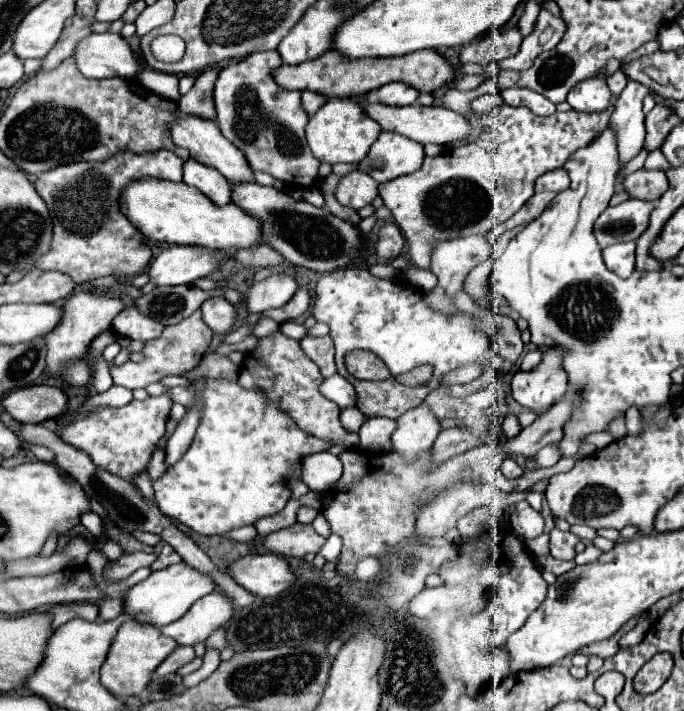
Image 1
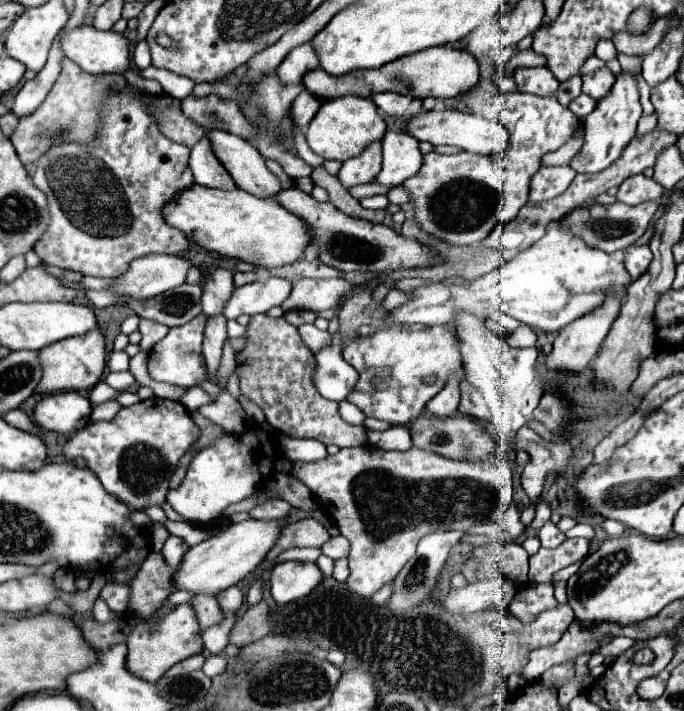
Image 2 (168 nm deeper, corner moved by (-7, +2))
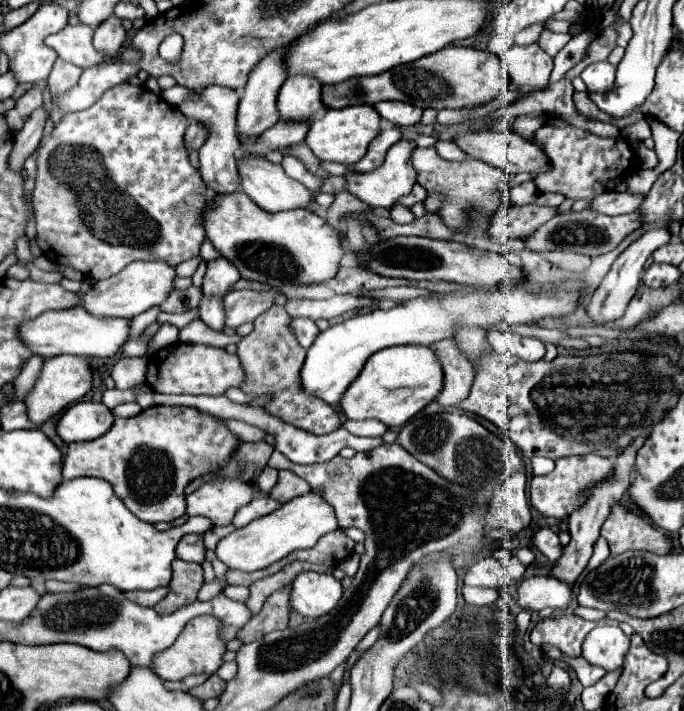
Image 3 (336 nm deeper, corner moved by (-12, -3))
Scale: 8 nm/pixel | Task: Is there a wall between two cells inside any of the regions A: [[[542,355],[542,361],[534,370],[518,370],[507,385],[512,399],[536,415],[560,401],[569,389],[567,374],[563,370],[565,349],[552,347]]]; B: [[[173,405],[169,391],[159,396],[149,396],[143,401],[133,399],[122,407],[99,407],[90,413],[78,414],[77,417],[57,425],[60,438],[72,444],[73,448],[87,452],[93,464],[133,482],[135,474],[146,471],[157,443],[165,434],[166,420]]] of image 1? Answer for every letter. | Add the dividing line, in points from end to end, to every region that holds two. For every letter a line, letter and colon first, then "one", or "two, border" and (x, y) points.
A: one
B: one

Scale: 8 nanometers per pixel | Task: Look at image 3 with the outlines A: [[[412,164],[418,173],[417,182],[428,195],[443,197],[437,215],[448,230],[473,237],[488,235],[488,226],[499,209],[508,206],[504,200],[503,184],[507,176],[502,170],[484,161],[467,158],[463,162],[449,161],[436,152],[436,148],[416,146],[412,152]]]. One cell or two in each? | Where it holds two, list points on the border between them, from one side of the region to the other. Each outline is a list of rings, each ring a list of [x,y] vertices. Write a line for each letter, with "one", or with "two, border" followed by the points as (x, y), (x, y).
A: one

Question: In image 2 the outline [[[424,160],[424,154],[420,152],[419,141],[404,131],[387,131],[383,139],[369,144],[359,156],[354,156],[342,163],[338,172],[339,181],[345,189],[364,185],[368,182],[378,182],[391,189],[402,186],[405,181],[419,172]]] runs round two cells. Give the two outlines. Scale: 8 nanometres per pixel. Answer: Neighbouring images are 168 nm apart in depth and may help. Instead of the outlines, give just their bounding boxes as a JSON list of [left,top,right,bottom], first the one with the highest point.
[[375,131,424,189],[338,139,382,189]]

